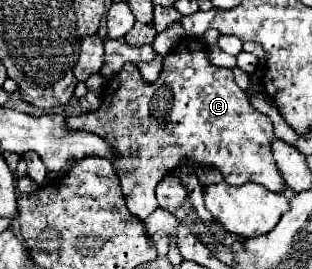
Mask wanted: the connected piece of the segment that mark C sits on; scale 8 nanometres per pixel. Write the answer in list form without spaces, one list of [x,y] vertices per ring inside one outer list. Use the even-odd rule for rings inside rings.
[[[183,38],[181,44],[165,56],[165,72],[159,74],[157,82],[145,82],[141,78],[141,72],[135,64],[127,62],[121,72],[109,80],[103,88],[103,102],[97,112],[79,114],[79,116],[67,116],[67,122],[75,130],[87,130],[93,132],[115,148],[119,160],[117,168],[121,170],[121,188],[125,192],[125,202],[133,216],[139,220],[145,220],[151,212],[159,206],[155,189],[159,180],[175,168],[181,166],[183,160],[193,160],[203,166],[213,166],[223,174],[223,180],[231,186],[239,186],[245,182],[257,182],[269,188],[271,192],[281,192],[287,188],[287,182],[283,180],[283,174],[277,168],[277,162],[273,158],[271,140],[273,140],[273,126],[265,114],[257,112],[253,104],[247,100],[247,94],[235,84],[233,72],[227,68],[213,66],[203,52],[205,46],[199,44],[195,38]]]

